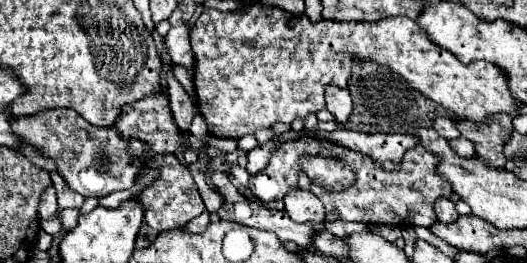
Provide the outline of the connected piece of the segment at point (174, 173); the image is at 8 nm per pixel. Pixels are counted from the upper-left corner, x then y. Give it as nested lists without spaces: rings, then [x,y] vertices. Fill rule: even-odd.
[[[159,155],[153,159],[145,159],[143,169],[147,169],[147,167],[161,171],[159,181],[155,185],[143,189],[137,195],[137,201],[145,207],[145,221],[149,223],[149,227],[153,227],[159,233],[169,231],[169,229],[181,229],[191,219],[195,219],[197,215],[201,215],[205,211],[205,205],[199,197],[191,171],[183,163],[179,163],[179,159],[175,155]]]

